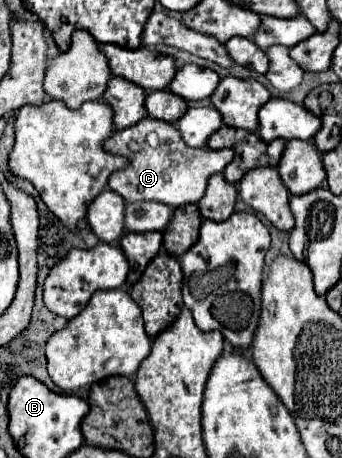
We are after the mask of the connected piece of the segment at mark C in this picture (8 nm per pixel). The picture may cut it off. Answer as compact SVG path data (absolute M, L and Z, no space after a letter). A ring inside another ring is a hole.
M142 119L130 129L116 131L106 141L106 147L110 153L130 159L130 165L116 171L108 181L110 189L122 195L126 203L158 201L170 207L198 203L204 195L208 177L214 173L222 173L224 167L234 159L232 149L216 151L210 147L188 147L182 141L180 131L172 123L164 123L158 119Z

